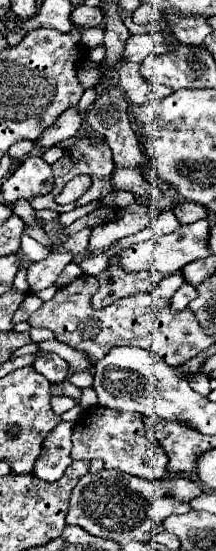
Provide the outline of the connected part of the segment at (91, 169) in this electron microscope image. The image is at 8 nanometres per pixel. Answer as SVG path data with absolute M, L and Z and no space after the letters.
M80 139L78 143L66 147L66 153L62 159L58 159L52 165L54 171L54 187L48 195L36 195L30 199L30 205L34 209L50 209L54 203L54 197L62 191L66 181L72 177L86 173L86 175L96 175L98 179L108 179L110 173L114 171L114 161L112 161L112 151L104 141L90 141L90 139Z

